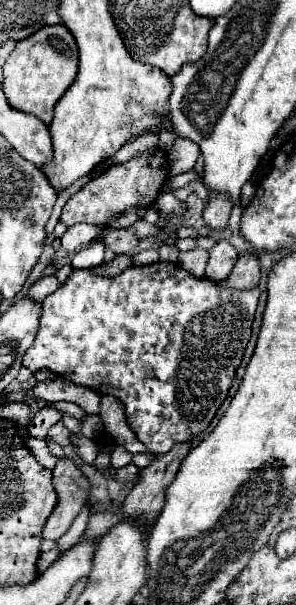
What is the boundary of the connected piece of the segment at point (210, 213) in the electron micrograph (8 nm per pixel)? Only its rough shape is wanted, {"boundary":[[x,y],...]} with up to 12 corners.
{"boundary":[[209,194],[203,219],[209,227],[223,230],[231,208],[227,198]]}

